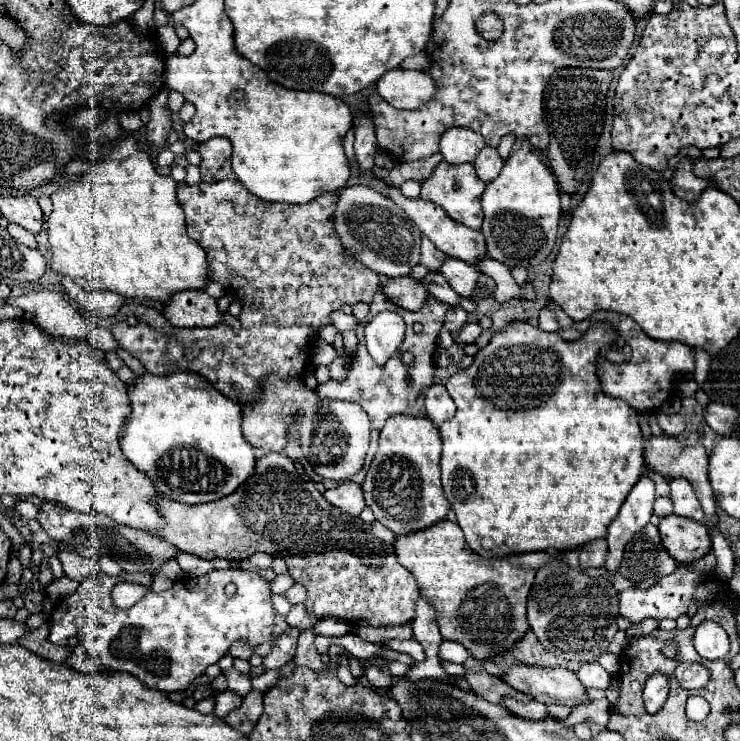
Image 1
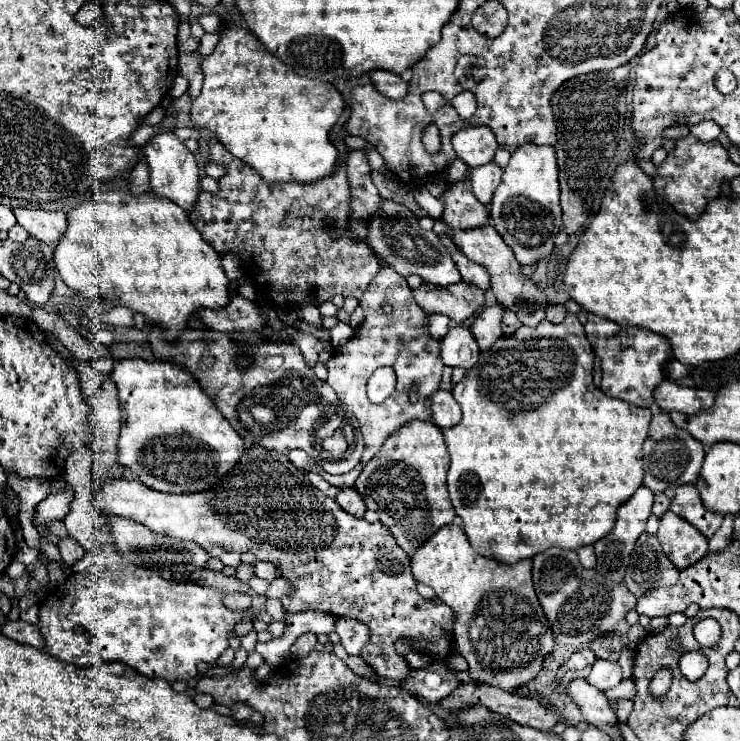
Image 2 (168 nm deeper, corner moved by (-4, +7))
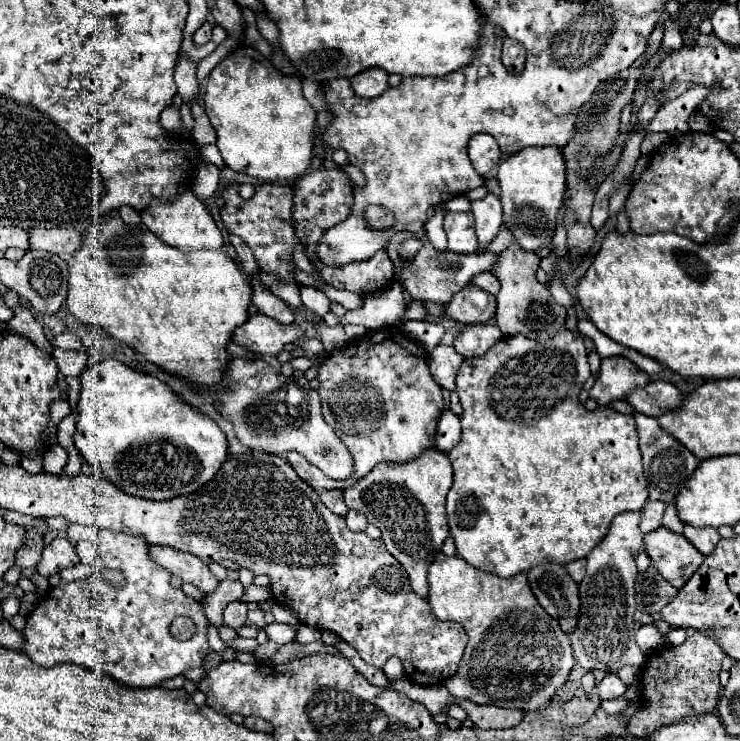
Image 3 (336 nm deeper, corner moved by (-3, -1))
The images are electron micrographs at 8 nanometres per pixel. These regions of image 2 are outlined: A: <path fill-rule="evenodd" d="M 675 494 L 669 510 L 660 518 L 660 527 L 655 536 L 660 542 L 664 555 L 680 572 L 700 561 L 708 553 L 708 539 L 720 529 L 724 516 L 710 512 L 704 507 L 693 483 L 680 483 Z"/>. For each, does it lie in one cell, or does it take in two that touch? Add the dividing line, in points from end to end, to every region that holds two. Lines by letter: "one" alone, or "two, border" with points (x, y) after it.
A: two, border (669, 510), (684, 518), (707, 540)

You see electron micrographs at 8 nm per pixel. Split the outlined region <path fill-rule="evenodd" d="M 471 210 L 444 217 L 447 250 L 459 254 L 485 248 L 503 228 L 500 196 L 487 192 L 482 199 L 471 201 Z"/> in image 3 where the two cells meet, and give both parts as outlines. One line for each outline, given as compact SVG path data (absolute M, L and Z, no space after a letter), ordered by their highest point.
M487 192L485 197L471 201L470 204L479 248L485 248L503 228L500 196Z
M471 210L445 216L444 230L448 251L459 254L478 252L479 240L475 232L475 221Z

